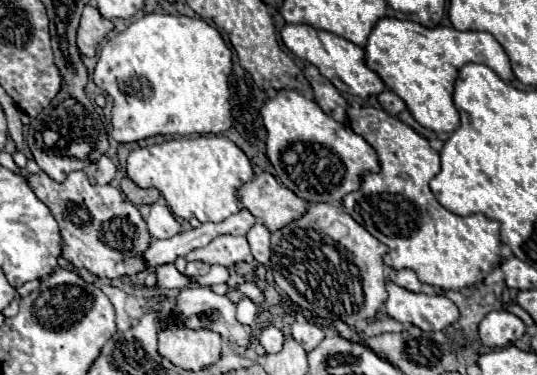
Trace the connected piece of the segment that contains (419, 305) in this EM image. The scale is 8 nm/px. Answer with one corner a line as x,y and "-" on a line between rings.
387,281
387,303
385,303
385,313
401,323
411,323
423,331
441,331
449,325
453,325
459,319
459,309
457,305
447,299
445,295
425,295
425,293
411,293
403,287
397,287
395,283

